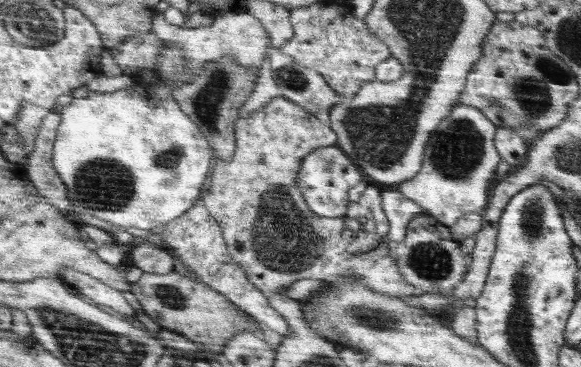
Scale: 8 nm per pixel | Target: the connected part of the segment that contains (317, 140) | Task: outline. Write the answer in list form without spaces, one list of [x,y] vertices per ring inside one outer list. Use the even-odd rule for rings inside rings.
[[[280,96],[273,97],[262,109],[253,111],[248,117],[237,118],[236,137],[236,153],[229,162],[216,161],[209,189],[200,197],[199,202],[217,221],[231,259],[243,268],[253,285],[268,295],[284,294],[299,279],[341,283],[359,281],[373,291],[397,297],[425,293],[425,290],[405,279],[396,260],[388,255],[389,247],[381,234],[374,235],[363,230],[353,240],[347,240],[343,238],[346,216],[326,218],[317,215],[305,202],[303,192],[297,187],[301,163],[319,147],[336,145],[339,136],[332,128],[325,126],[293,100]]]

